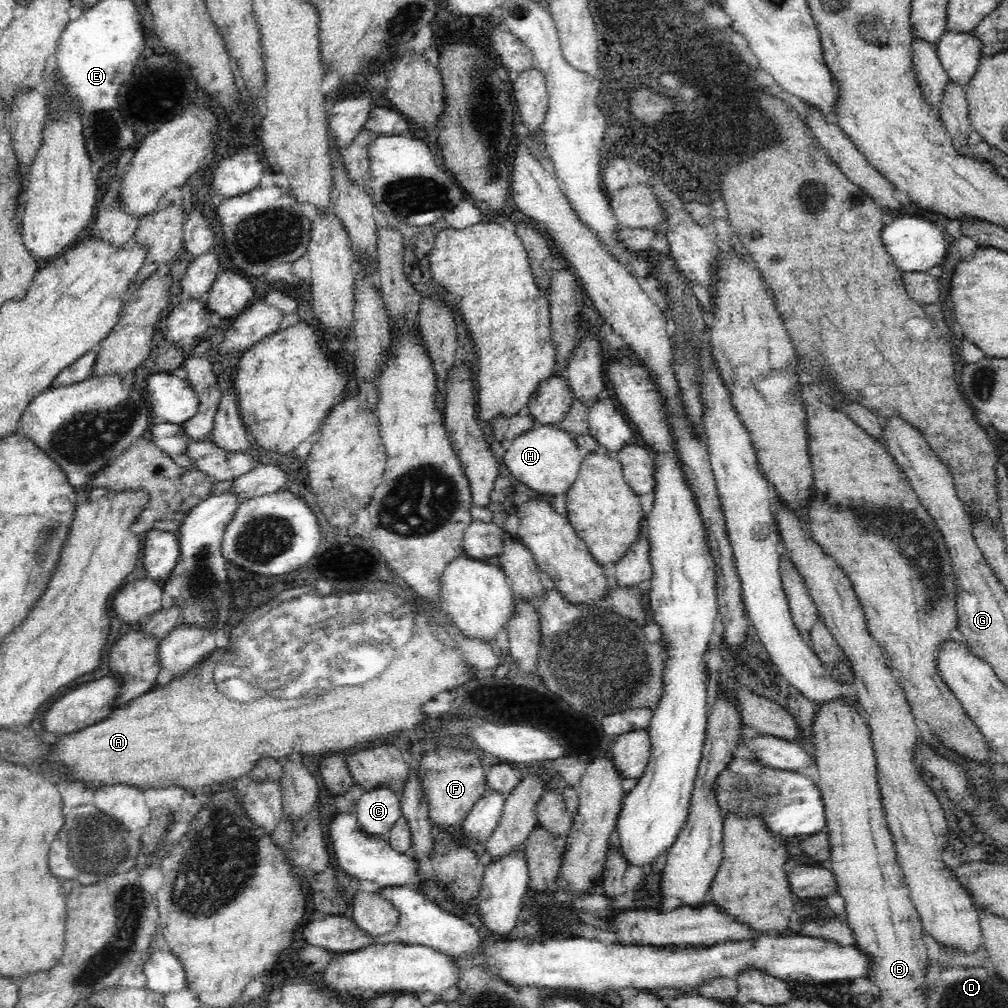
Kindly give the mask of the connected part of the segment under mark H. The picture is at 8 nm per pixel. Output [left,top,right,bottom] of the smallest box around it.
[503,421,586,499]

